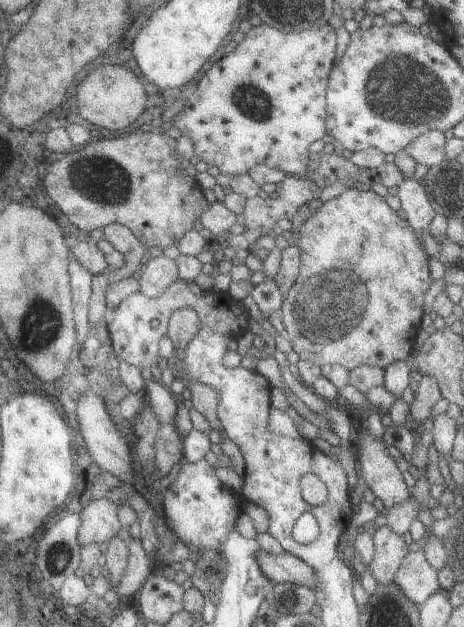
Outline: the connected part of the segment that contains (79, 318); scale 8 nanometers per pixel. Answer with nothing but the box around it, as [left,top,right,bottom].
[69,261,94,342]

